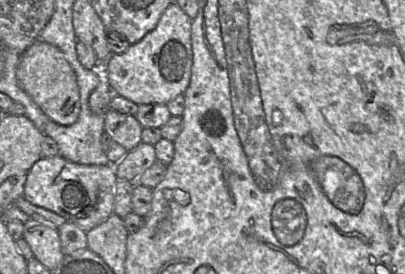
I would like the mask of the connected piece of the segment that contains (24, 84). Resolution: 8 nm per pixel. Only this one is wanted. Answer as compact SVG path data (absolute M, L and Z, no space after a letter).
M34 41L20 55L16 77L19 86L50 120L64 126L77 121L81 104L76 74L58 47L43 41Z

